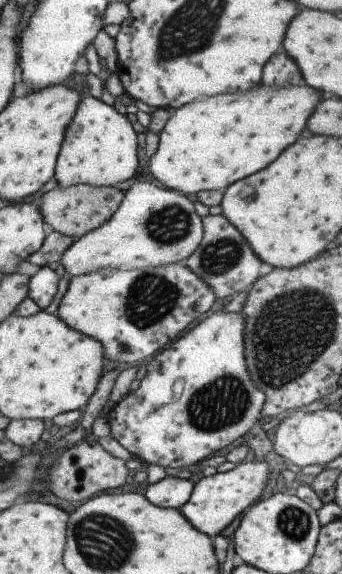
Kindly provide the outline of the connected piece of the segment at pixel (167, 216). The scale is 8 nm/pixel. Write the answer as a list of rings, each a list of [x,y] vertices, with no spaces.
[[[131,182],[131,187],[125,192],[125,199],[114,215],[106,224],[85,234],[64,253],[60,263],[72,277],[92,274],[106,269],[122,269],[133,271],[151,267],[165,267],[181,263],[190,258],[202,245],[204,225],[201,216],[195,210],[195,204],[180,191],[159,188],[147,182]]]

